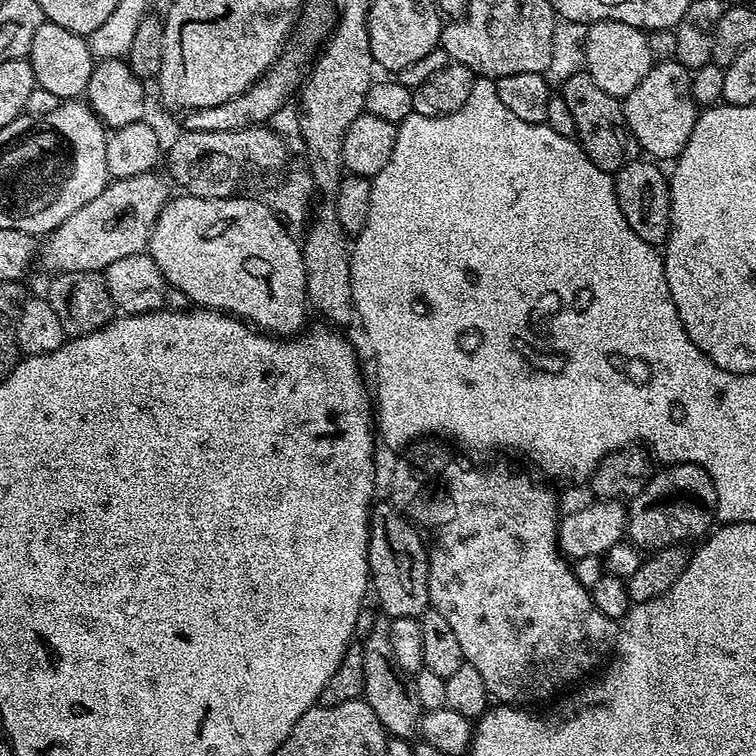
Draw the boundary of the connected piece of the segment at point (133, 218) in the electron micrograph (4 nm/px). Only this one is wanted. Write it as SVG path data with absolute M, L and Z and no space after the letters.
M150 171L125 180L113 179L102 194L98 194L98 198L86 202L82 210L74 210L74 214L70 214L62 226L48 233L42 244L42 260L44 256L49 273L103 273L110 262L118 262L118 258L130 258L130 254L145 251L158 222L158 214L170 199L169 181L163 175L156 175L155 171Z

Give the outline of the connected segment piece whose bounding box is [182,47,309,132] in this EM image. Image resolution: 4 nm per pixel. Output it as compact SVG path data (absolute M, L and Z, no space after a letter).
M289 47L281 52L279 60L268 69L264 75L259 76L249 88L242 94L230 98L230 102L222 102L222 106L210 106L209 108L193 108L185 111L185 132L197 132L198 130L242 130L243 128L255 128L269 123L268 120L288 99L297 95L302 84L302 72L300 67L309 63L308 56L298 49Z

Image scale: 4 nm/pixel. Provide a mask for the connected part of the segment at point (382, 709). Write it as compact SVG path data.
M377 619L376 628L363 637L364 657L362 666L366 670L364 694L362 699L378 714L378 722L382 722L385 733L392 738L412 738L420 727L422 709L418 702L418 690L413 677L398 666L398 658L394 658L394 649L390 647L389 621Z

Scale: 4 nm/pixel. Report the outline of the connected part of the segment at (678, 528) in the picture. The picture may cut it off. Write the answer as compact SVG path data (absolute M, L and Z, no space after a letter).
M670 464L653 471L644 488L626 508L627 539L641 550L687 545L688 540L699 541L709 535L716 523L714 482L697 464Z

